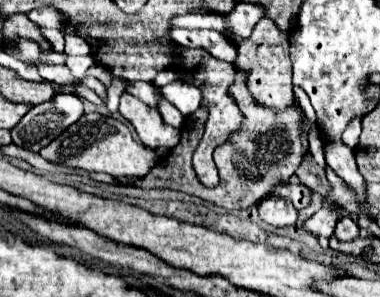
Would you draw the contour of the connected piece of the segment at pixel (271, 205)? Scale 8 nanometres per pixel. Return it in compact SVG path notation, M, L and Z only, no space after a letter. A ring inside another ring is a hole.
M266 197L264 201L260 201L258 211L260 211L260 219L274 227L294 225L298 217L298 211L292 207L292 203L288 203L288 199L282 197Z

